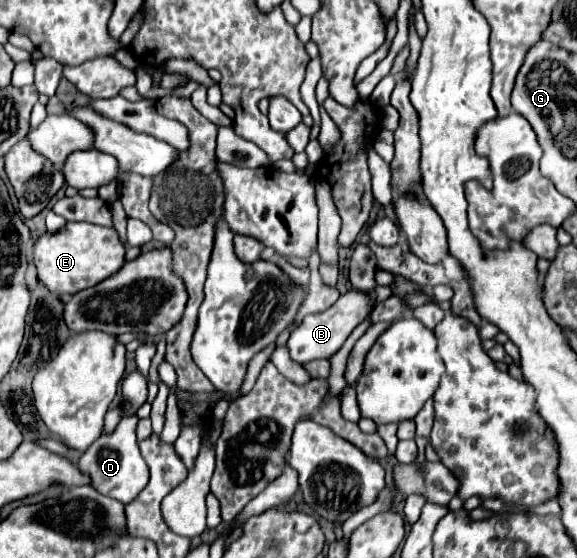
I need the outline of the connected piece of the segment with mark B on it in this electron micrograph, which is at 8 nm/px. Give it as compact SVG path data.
M352 288L350 292L342 294L338 298L338 302L332 308L328 308L326 312L306 316L302 320L302 324L292 332L292 336L288 340L292 360L304 364L308 360L330 358L336 350L340 350L340 346L346 342L346 338L352 334L352 330L370 316L372 310L374 310L374 296L368 294L368 292L360 292L360 290Z

